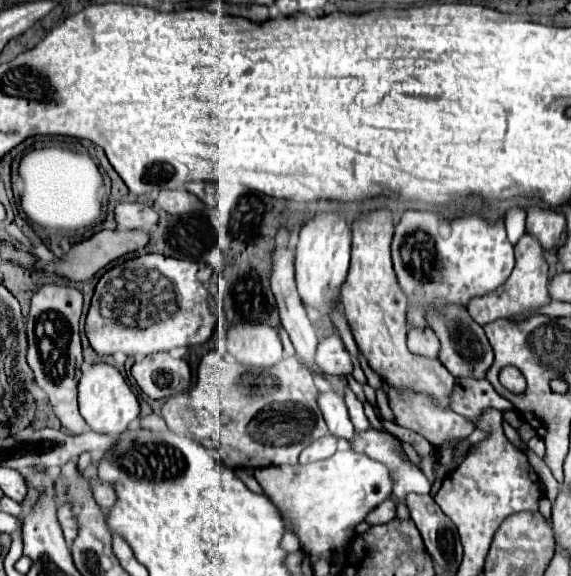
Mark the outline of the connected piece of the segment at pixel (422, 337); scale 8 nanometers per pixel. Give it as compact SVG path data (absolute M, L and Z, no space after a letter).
M408 327L408 349L418 355L426 357L438 357L438 337L430 327Z

